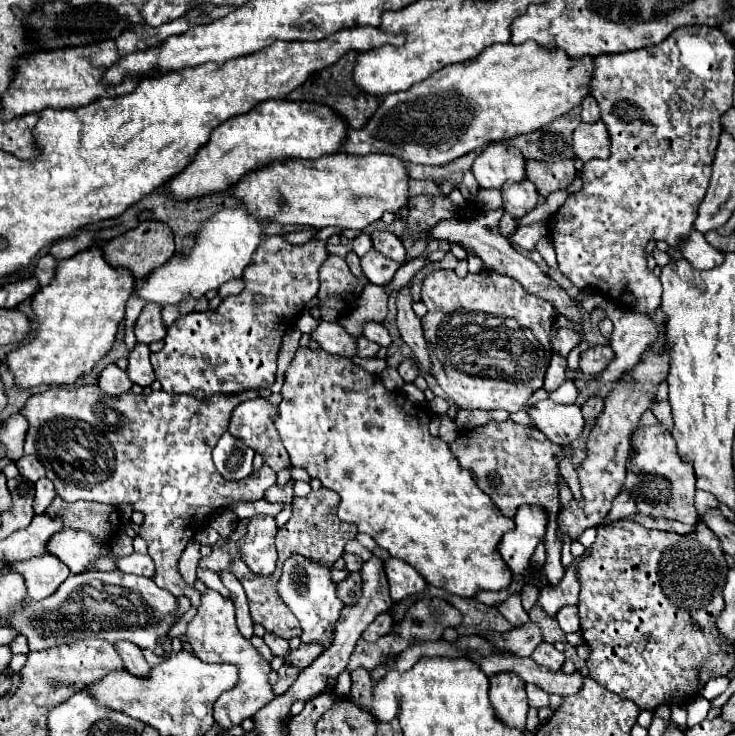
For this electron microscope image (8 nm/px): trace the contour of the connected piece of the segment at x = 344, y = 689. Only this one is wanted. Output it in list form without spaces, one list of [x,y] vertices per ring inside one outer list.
[[[346,669],[337,677],[334,693],[340,697],[346,697],[350,693],[351,685],[351,675]]]

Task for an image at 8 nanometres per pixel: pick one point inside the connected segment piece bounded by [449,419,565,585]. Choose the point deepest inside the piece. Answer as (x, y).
(514, 464)

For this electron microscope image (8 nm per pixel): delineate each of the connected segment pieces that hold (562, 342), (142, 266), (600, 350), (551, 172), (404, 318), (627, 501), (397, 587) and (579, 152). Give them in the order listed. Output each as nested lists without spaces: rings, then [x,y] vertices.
[[[561,327],[557,337],[553,339],[553,349],[557,353],[561,353],[563,357],[569,355],[569,351],[581,343],[581,335],[575,331],[575,329],[569,329],[569,327]]]
[[[145,221],[145,223],[137,225],[135,229],[127,231],[125,235],[119,235],[103,245],[107,263],[113,267],[131,269],[137,281],[145,279],[153,269],[165,265],[165,261],[169,261],[169,257],[173,257],[175,251],[177,249],[175,249],[175,241],[173,241],[173,231],[169,229],[169,225],[165,225],[161,221]]]
[[[597,345],[591,347],[589,353],[581,355],[581,373],[583,375],[597,375],[601,373],[601,369],[605,369],[605,365],[609,365],[609,361],[613,361],[613,349],[609,345]]]
[[[527,161],[525,163],[525,177],[531,181],[539,191],[539,195],[547,197],[549,193],[557,189],[565,189],[573,183],[575,179],[575,167],[573,161],[555,161],[555,163],[545,163],[545,161]]]
[[[403,287],[397,293],[397,329],[401,333],[401,339],[413,349],[413,353],[417,355],[421,367],[425,373],[429,373],[431,361],[429,361],[429,349],[427,349],[427,341],[423,337],[421,331],[421,319],[413,313],[411,309],[413,297],[411,297],[411,289]]]
[[[621,491],[621,493],[615,497],[615,501],[613,501],[613,507],[611,507],[609,515],[607,515],[607,521],[611,523],[611,521],[625,519],[625,517],[633,515],[635,511],[637,511],[637,507],[635,507],[635,501],[629,497],[629,493]]]
[[[387,559],[385,561],[385,575],[391,587],[391,599],[397,603],[409,595],[421,593],[425,589],[425,579],[405,561],[401,559]]]
[[[603,121],[583,123],[573,133],[573,151],[581,161],[609,157],[609,133]]]

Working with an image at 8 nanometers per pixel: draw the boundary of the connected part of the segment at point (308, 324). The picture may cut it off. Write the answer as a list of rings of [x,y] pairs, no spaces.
[[[303,311],[303,313],[299,315],[299,319],[297,319],[297,327],[299,327],[301,333],[311,333],[317,325],[319,325],[319,321],[313,319],[307,311]]]

